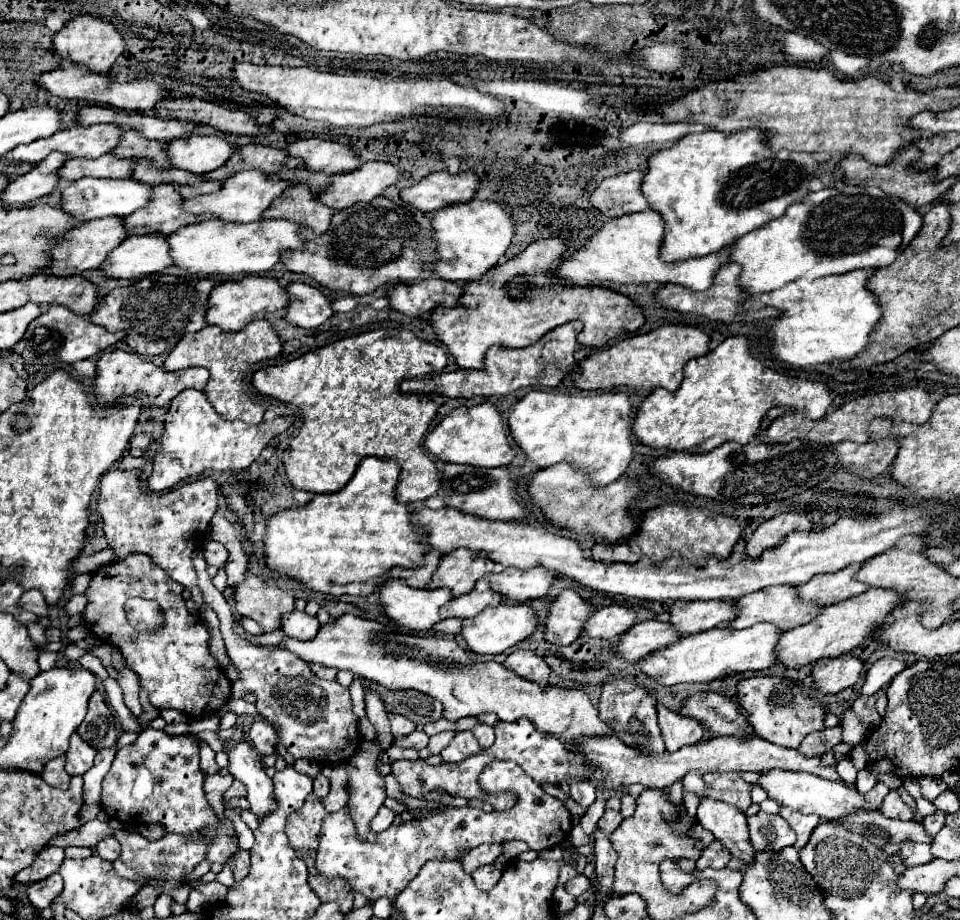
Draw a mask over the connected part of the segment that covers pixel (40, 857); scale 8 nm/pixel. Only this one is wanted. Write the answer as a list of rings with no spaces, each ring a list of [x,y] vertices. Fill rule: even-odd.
[[[60,847],[42,849],[36,855],[34,863],[16,875],[16,881],[26,883],[26,885],[34,883],[34,881],[42,881],[42,879],[50,877],[52,873],[56,873],[62,861],[64,861],[64,849],[60,849]]]

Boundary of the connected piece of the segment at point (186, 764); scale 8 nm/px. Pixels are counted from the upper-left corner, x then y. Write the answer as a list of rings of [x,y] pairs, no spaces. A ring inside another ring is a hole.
[[[144,729],[132,745],[122,747],[108,775],[102,781],[100,805],[108,817],[122,823],[140,819],[144,823],[158,823],[168,833],[198,837],[204,829],[214,831],[206,861],[226,863],[238,851],[238,839],[230,819],[220,821],[204,795],[204,771],[200,769],[200,747],[194,739],[180,735],[170,737],[158,729]]]

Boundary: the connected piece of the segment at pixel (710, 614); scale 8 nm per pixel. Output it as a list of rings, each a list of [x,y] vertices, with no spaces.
[[[676,601],[668,613],[678,633],[692,635],[728,625],[736,617],[736,605],[732,601]]]

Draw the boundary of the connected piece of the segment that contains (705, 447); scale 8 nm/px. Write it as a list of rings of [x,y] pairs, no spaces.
[[[728,337],[708,355],[690,359],[684,367],[684,381],[674,393],[654,389],[642,401],[632,433],[642,445],[654,449],[708,453],[726,441],[746,445],[758,433],[762,417],[778,405],[820,419],[832,405],[832,397],[824,383],[776,373],[750,355],[744,337]]]

